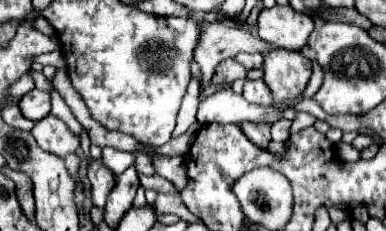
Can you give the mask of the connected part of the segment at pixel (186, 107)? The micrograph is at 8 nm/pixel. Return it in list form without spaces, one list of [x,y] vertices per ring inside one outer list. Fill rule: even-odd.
[[[191,79],[177,116],[176,127],[172,133],[173,139],[180,137],[194,122],[197,121],[196,114],[200,103],[199,93],[200,84],[196,79]]]

